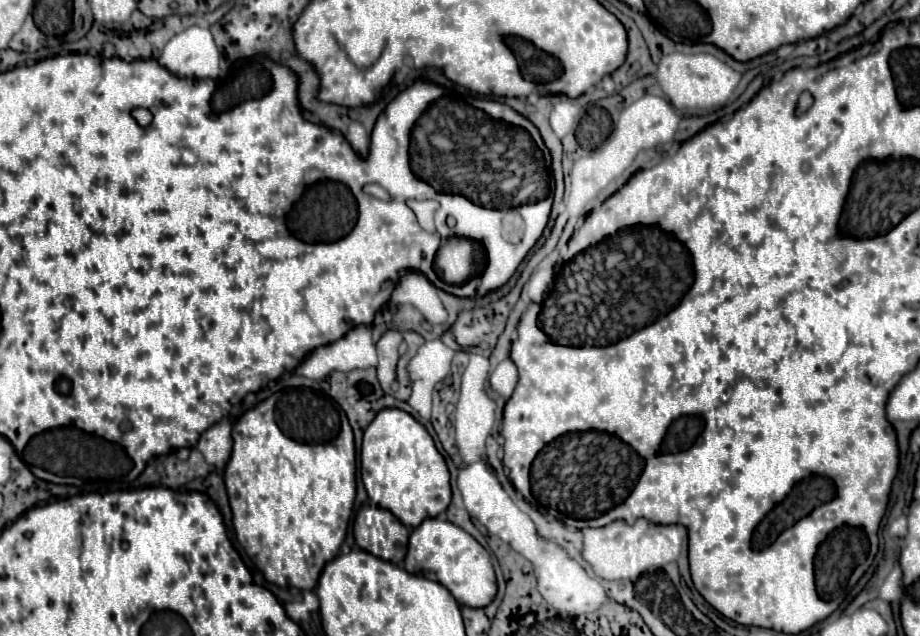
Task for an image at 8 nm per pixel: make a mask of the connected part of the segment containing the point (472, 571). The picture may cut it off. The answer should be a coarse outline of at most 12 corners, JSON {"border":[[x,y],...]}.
{"border":[[429,518],[411,532],[405,570],[485,608],[497,594],[487,550]]}

